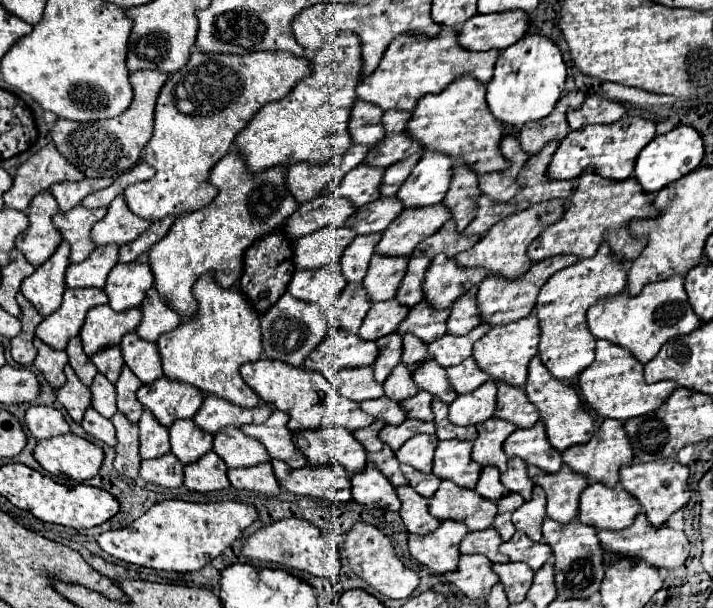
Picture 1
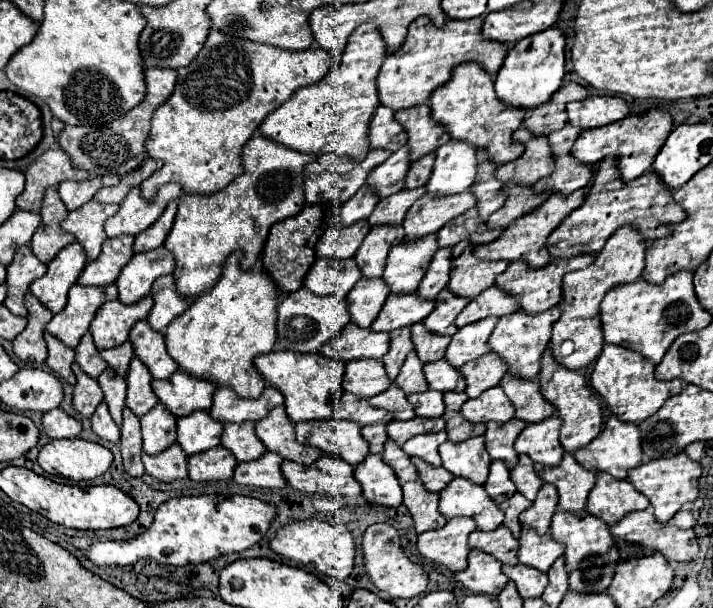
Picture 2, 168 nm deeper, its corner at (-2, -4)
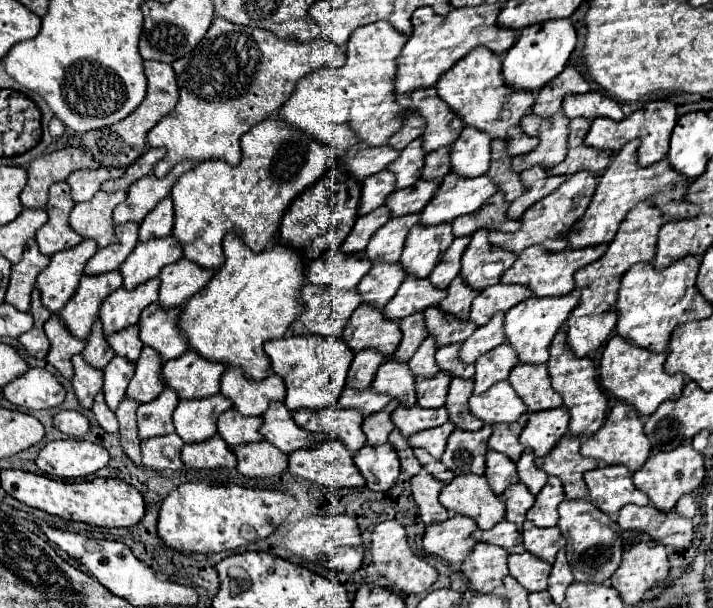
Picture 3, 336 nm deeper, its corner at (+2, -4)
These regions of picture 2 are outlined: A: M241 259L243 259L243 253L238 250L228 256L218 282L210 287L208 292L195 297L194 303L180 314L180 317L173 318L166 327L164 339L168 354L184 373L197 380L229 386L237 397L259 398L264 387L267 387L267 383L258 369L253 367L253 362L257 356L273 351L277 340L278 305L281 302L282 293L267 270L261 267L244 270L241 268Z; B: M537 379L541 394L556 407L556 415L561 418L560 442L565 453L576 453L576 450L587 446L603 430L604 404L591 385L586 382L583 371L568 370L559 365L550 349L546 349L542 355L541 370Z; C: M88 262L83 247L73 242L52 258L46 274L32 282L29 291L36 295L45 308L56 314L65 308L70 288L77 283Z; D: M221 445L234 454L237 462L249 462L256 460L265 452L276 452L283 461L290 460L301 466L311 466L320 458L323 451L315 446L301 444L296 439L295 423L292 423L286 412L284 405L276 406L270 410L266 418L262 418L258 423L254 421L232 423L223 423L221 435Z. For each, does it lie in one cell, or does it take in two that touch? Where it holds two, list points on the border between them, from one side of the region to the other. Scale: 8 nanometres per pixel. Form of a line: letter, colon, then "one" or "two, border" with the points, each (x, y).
A: one
B: one
C: one
D: two, border (255, 423), (255, 435), (267, 450)

